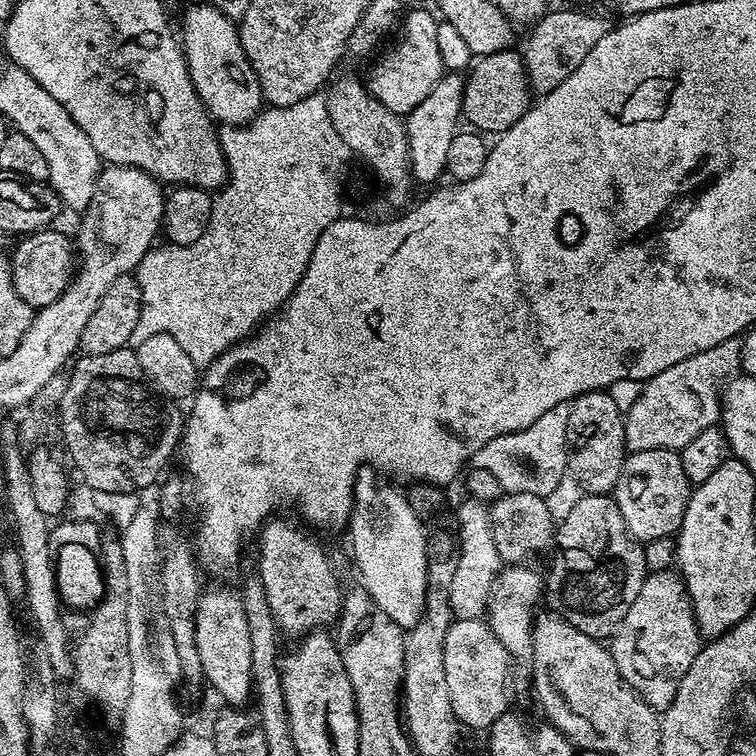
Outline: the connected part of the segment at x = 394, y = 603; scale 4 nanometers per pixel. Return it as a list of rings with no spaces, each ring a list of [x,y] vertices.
[[[364,478],[357,479],[356,487],[352,494],[352,517],[347,522],[346,533],[348,532],[349,538],[352,539],[352,556],[356,559],[356,572],[360,575],[361,581],[359,580],[359,583],[362,585],[364,591],[370,594],[370,598],[378,606],[378,610],[382,610],[382,614],[386,614],[386,618],[390,618],[398,627],[409,630],[419,622],[427,598],[427,570],[430,559],[430,541],[428,542],[427,538],[424,537],[424,528],[420,525],[423,524],[421,517],[414,514],[407,495],[403,491],[395,492],[391,488],[393,485],[391,483],[388,484],[379,484],[376,480],[364,480]]]

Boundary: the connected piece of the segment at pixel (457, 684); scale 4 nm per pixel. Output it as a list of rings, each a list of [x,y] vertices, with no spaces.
[[[453,619],[442,642],[442,663],[445,667],[446,686],[453,714],[466,729],[487,730],[492,723],[505,715],[508,708],[507,650],[498,642],[487,623],[481,619]]]

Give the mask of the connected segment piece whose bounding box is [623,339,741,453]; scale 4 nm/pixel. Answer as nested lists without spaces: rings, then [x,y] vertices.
[[[739,339],[727,340],[702,354],[674,362],[662,374],[643,381],[640,397],[627,405],[624,418],[624,446],[629,453],[642,450],[679,452],[702,430],[717,427],[722,407],[718,389],[741,371]]]

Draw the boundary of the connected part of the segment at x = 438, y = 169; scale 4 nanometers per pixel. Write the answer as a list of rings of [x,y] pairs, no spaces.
[[[445,74],[418,102],[418,106],[407,113],[406,129],[408,134],[408,163],[413,181],[417,185],[432,184],[435,185],[441,175],[445,175],[448,167],[448,155],[450,154],[450,142],[455,138],[458,125],[460,124],[461,110],[464,92],[465,77],[460,74]]]

